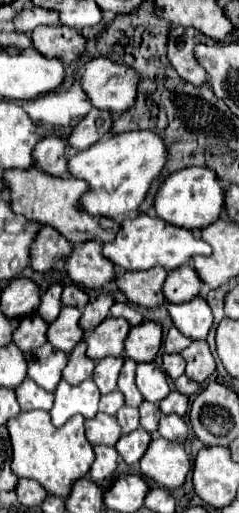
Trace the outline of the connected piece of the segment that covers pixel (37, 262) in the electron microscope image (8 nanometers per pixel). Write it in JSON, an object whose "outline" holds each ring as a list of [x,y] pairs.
{"outline":[[[41,226],[31,246],[31,266],[37,272],[49,272],[67,256],[67,252],[71,252],[71,242],[65,240],[63,234],[55,232],[55,228]]]}

